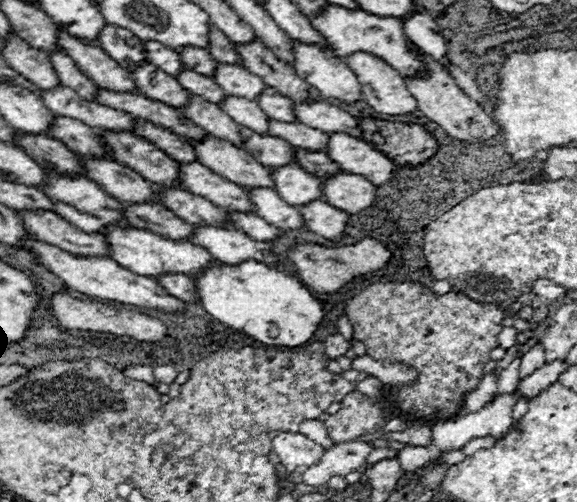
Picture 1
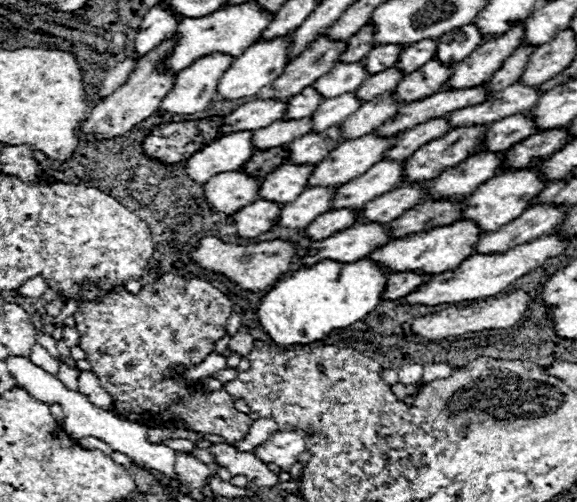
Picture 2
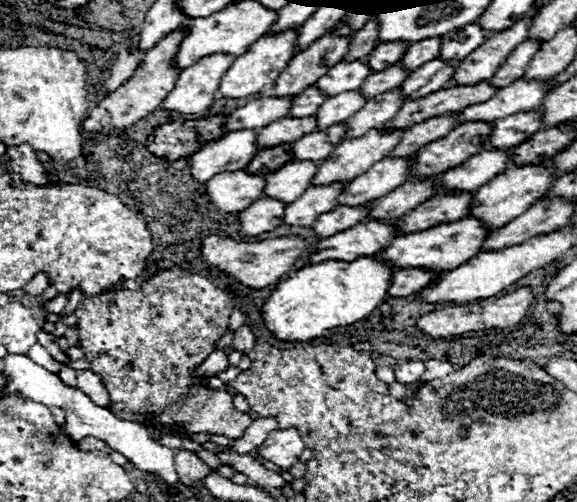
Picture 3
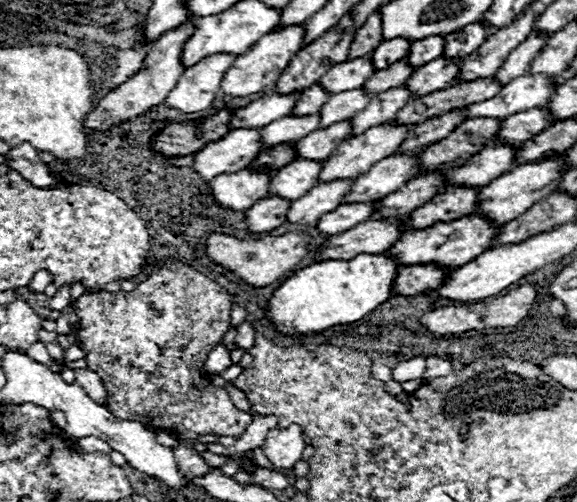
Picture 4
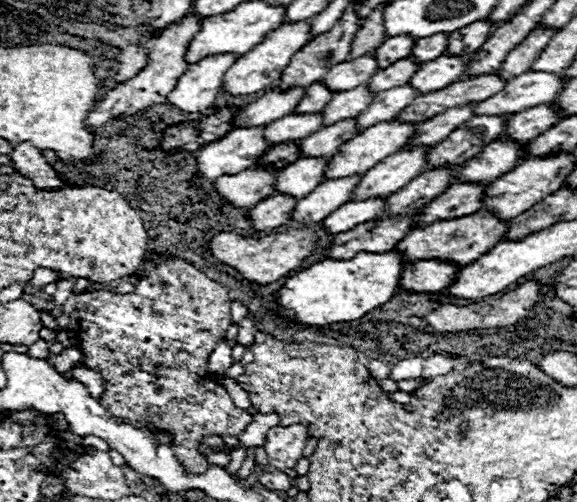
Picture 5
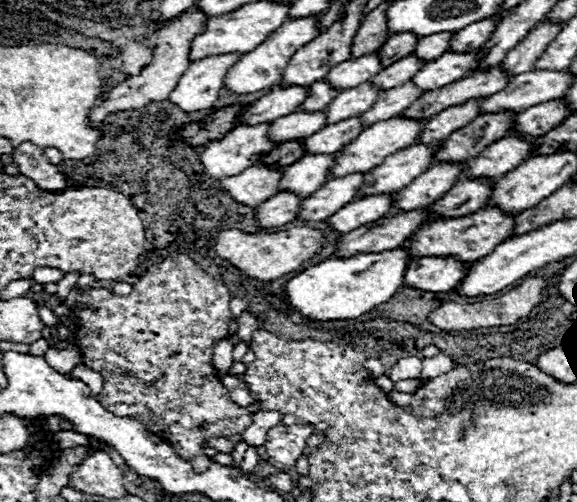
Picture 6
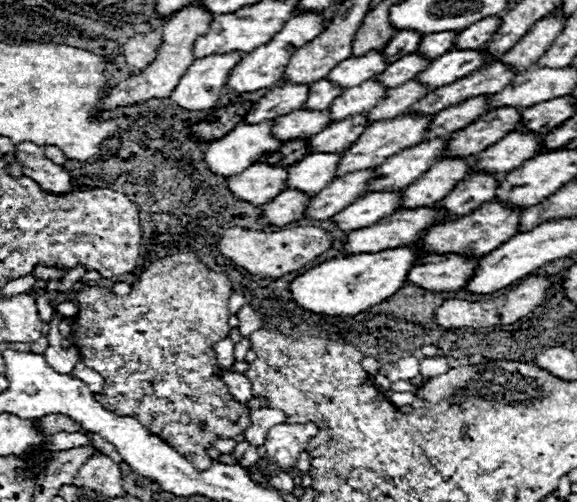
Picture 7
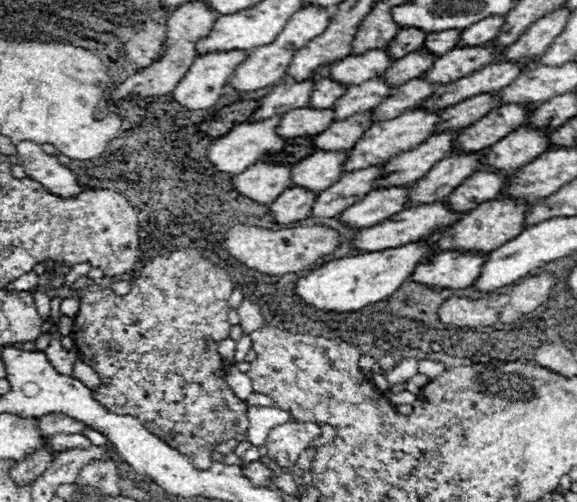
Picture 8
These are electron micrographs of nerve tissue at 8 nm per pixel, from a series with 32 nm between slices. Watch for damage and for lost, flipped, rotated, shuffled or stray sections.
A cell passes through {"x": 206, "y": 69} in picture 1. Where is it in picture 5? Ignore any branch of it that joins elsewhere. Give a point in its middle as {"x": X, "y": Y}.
{"x": 393, "y": 49}

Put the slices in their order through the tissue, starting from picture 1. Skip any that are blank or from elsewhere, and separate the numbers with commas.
1, 2, 3, 4, 5, 6, 7, 8

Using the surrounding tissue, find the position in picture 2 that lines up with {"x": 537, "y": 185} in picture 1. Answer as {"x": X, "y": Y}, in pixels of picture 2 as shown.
{"x": 39, "y": 185}

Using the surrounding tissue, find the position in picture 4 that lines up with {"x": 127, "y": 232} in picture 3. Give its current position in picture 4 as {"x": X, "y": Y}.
{"x": 127, "y": 232}

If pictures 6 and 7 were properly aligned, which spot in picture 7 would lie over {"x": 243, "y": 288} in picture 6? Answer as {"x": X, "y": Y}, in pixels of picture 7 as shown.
{"x": 243, "y": 288}

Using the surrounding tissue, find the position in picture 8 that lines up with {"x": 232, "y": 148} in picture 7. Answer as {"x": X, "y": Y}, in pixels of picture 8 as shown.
{"x": 232, "y": 148}

